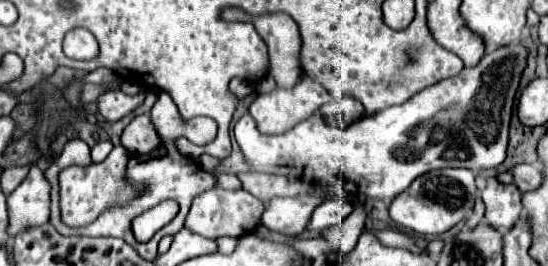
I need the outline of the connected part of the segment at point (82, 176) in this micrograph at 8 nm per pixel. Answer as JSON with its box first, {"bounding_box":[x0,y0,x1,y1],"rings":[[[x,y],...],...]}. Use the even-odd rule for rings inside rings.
{"bounding_box":[59,146,143,226],"rings":[[[115,146],[111,154],[93,166],[69,166],[59,172],[59,208],[61,220],[67,226],[85,226],[93,222],[101,212],[113,206],[125,206],[133,202],[143,192],[141,184],[131,184],[125,176],[127,170],[127,150]]]}

